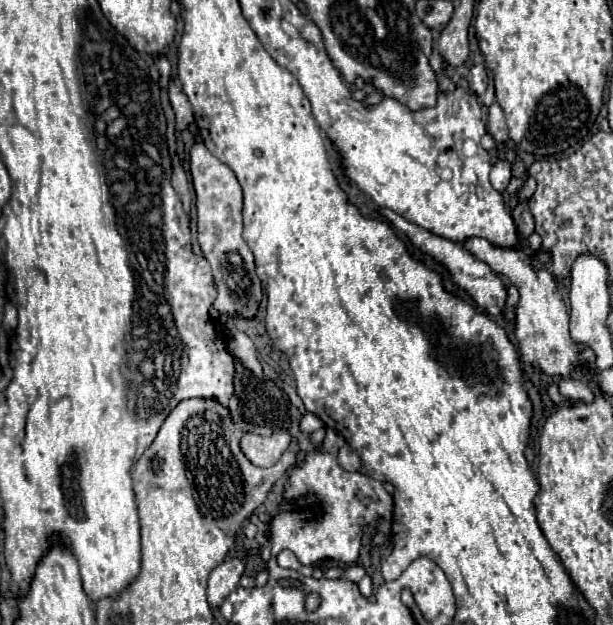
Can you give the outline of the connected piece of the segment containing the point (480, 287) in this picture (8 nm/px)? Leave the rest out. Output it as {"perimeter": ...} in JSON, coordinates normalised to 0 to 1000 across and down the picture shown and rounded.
{"perimeter":[[[623,334],[623,344],[639,357],[643,366],[649,366],[659,379],[666,379],[685,402],[701,405],[711,418],[718,418],[721,424],[728,424],[731,434],[734,434],[734,440],[737,440],[737,446],[741,446],[741,453],[750,456],[780,485],[780,491],[786,498],[793,498],[803,507],[819,504],[819,498],[825,491],[829,469],[825,469],[825,450],[812,437],[806,437],[793,421],[780,418],[770,405],[760,405],[760,398],[754,398],[754,389],[715,379],[715,376],[708,376],[708,373],[701,373],[701,370],[695,370],[695,366],[688,366],[688,363],[669,357],[669,354],[662,354],[656,344],[649,344],[649,341],[636,338],[636,334]]]}

